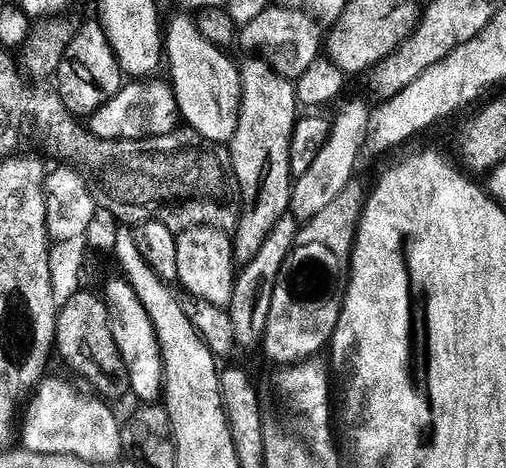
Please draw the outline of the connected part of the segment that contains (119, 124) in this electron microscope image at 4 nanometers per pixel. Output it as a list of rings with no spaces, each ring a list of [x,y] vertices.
[[[133,80],[122,85],[121,91],[88,119],[87,126],[89,124],[93,129],[94,139],[103,142],[114,140],[138,142],[144,138],[172,134],[177,130],[179,126],[177,94],[168,81],[153,81],[157,80]]]

